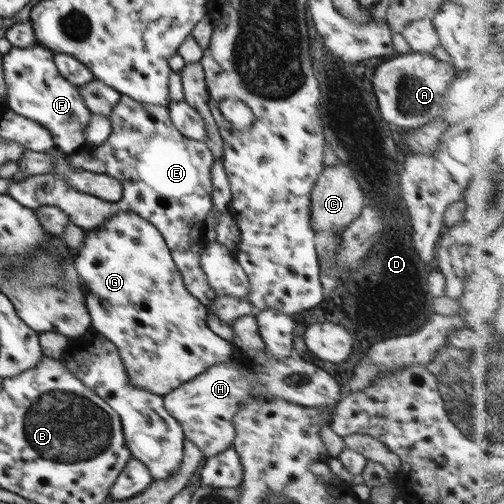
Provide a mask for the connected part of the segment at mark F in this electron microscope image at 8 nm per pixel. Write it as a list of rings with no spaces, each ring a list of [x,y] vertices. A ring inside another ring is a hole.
[[[39,45],[30,48],[12,47],[8,53],[3,54],[7,105],[15,114],[48,128],[54,147],[70,155],[89,144],[85,138],[85,129],[89,124],[91,111],[84,103],[79,87],[68,82],[58,71],[54,55],[53,51]]]

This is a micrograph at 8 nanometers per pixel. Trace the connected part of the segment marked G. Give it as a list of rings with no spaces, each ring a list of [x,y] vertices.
[[[120,212],[110,216],[104,226],[86,230],[84,243],[83,248],[76,250],[74,265],[84,281],[91,328],[116,345],[130,384],[164,397],[206,372],[210,366],[230,360],[234,354],[231,342],[220,338],[208,327],[206,305],[186,289],[165,238],[152,223],[134,212]]]

